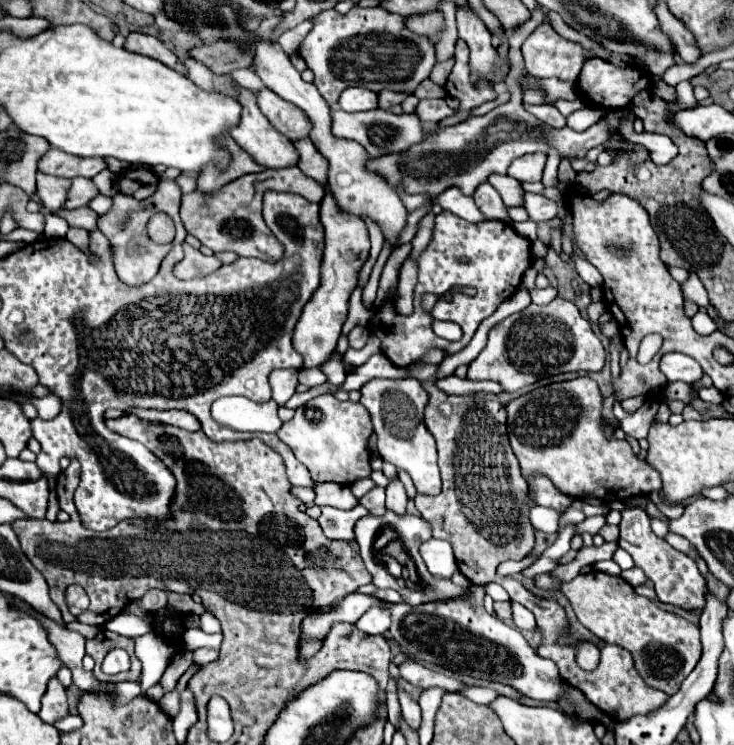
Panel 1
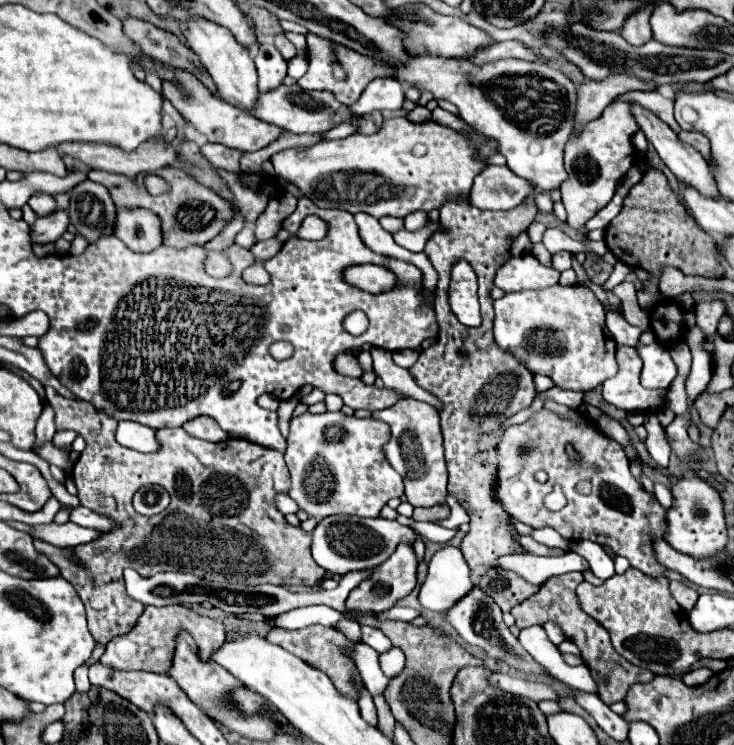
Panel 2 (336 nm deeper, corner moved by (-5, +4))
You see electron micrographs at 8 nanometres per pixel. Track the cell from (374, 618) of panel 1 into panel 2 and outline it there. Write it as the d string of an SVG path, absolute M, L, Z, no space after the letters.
M444 545L430 559L428 577L420 589L418 601L424 609L446 611L472 587L474 581L462 551L458 547Z

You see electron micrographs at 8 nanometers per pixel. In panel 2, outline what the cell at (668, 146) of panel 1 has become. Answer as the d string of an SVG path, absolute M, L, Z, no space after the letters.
M680 131L678 135L680 135L680 139L682 139L684 143L688 143L688 145L692 145L696 151L700 151L700 155L704 155L706 161L714 163L712 153L710 153L710 141L708 141L708 137L704 137L702 133L696 133L696 131Z

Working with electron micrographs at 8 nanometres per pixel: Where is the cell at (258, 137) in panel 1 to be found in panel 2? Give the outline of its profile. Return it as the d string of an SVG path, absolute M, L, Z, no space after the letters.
M204 19L180 23L180 29L182 29L184 37L188 39L188 45L198 53L202 65L208 69L210 77L214 79L218 95L224 101L236 105L238 109L244 109L246 113L254 111L256 109L256 97L260 95L260 91L256 87L256 67L252 63L250 51L246 47L242 47L228 29L224 29L216 23L204 21Z

